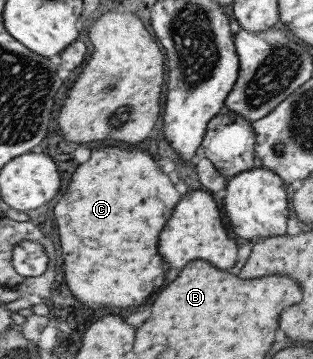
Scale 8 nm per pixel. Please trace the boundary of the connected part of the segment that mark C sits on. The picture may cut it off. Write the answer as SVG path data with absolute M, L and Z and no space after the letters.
M117 147L95 149L91 151L91 157L75 169L67 193L57 201L57 209L53 209L63 263L63 281L71 295L85 307L138 307L151 300L162 287L163 269L167 268L157 253L158 235L181 196L175 190L174 177L163 174L155 162L145 151L127 151Z

